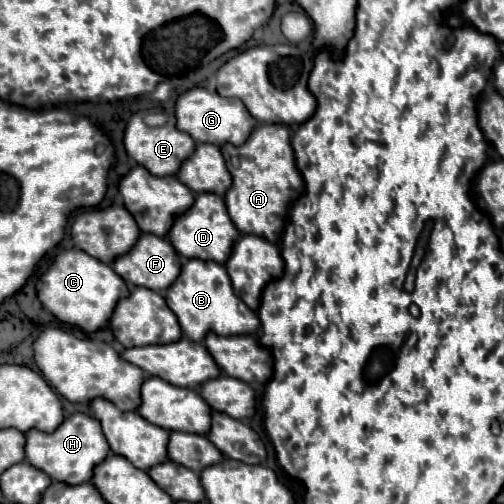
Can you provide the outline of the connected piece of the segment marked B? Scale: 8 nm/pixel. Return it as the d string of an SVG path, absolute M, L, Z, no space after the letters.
M187 260L181 268L179 278L165 292L165 300L167 300L169 308L175 312L175 316L179 318L183 334L195 342L203 342L207 332L213 332L219 336L251 334L261 324L259 316L235 296L231 278L223 264Z

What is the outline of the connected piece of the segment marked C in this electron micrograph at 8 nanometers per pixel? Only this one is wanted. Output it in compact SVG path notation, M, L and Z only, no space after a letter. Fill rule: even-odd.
M77 248L63 250L55 258L51 268L37 280L37 298L41 300L41 304L61 322L79 326L89 334L103 328L109 322L117 302L127 296L129 286L111 266Z

